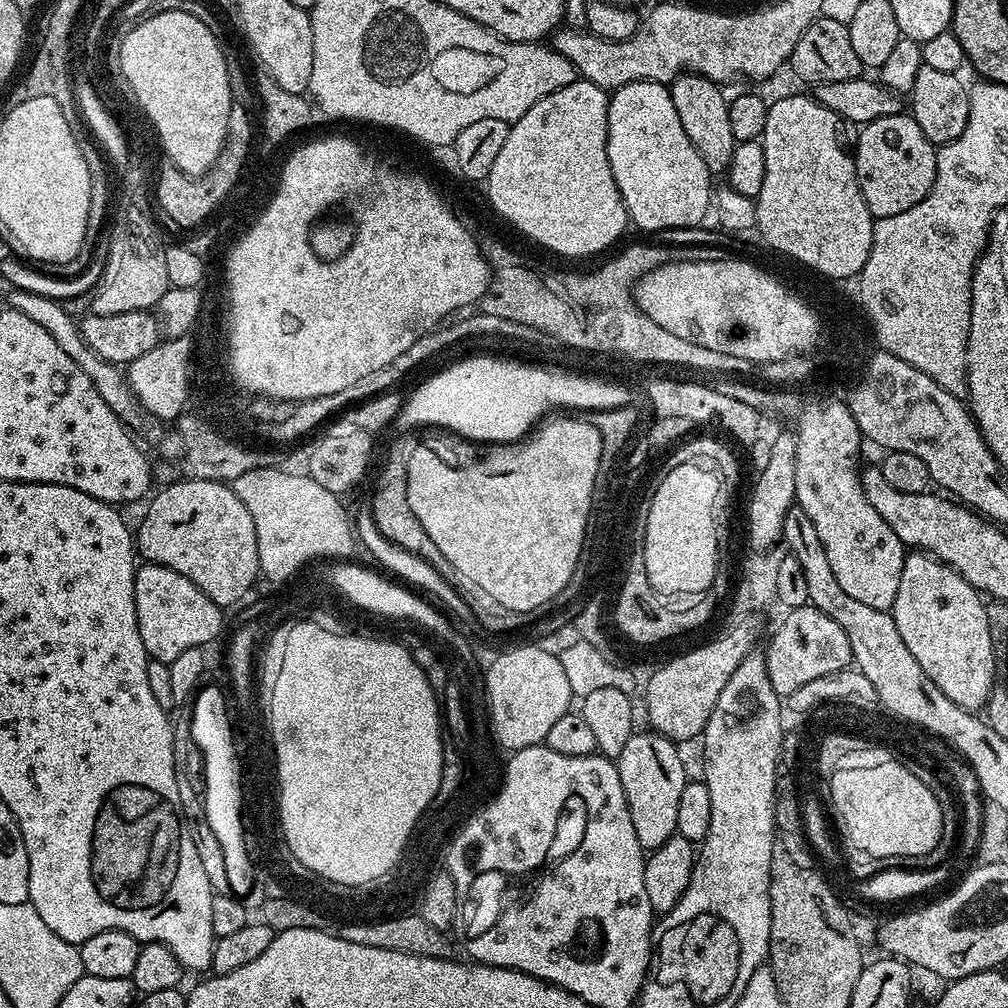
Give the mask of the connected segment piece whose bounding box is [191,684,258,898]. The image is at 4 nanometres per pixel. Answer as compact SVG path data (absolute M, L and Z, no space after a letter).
M206 684L197 691L191 710L191 737L201 757L204 819L222 846L228 892L237 898L246 898L254 884L257 885L258 878L256 865L249 858L246 846L242 765L228 702L218 687Z

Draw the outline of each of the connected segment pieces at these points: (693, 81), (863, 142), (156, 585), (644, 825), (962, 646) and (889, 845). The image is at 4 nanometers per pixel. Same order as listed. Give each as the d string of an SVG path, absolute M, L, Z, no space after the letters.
M681 74L670 85L674 110L678 110L682 130L686 130L686 138L690 138L700 157L708 163L708 171L713 174L723 173L727 169L732 151L738 143L730 130L728 100L720 93L720 88L717 81L700 74Z
M911 114L879 116L863 125L859 132L854 147L856 181L873 218L890 218L890 214L902 214L902 210L910 210L910 206L922 202L936 177L938 151L937 145L922 134L922 126L914 122Z
M141 563L136 570L134 602L138 614L138 630L149 657L171 664L182 650L204 648L220 636L224 628L221 605L216 604L190 578L161 564Z
M643 731L632 735L622 754L615 757L614 763L626 794L630 822L634 822L634 834L638 834L641 848L651 850L677 835L678 802L682 799L686 777L684 760L676 749L679 747L659 732Z
M912 550L905 555L898 594L890 611L902 642L918 658L918 666L926 670L930 682L960 708L983 709L998 673L981 593L948 564L927 552Z
M895 759L884 766L873 766L870 770L836 770L831 774L832 804L840 819L840 828L851 847L864 852L865 857L884 855L924 856L940 841L942 834L942 810L930 792L914 776L904 762Z

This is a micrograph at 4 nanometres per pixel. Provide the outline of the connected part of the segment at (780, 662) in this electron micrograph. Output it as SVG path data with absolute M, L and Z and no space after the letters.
M811 606L790 608L783 615L768 640L764 657L770 686L777 696L787 698L798 686L806 686L806 682L814 682L822 674L834 674L853 663L850 638L834 618L826 618L822 610Z

